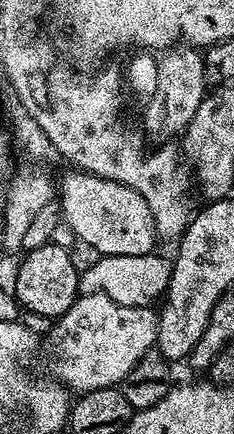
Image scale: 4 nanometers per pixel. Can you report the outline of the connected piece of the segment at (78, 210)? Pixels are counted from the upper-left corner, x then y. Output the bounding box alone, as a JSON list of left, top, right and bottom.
[58,169,158,256]

